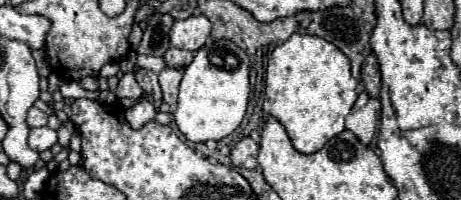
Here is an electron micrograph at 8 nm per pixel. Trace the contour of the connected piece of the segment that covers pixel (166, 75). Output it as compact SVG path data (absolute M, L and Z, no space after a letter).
M166 67L158 77L160 77L160 87L162 87L162 93L164 93L164 101L166 101L170 107L176 107L178 85L180 85L180 81L182 81L182 71L180 71L180 69Z

